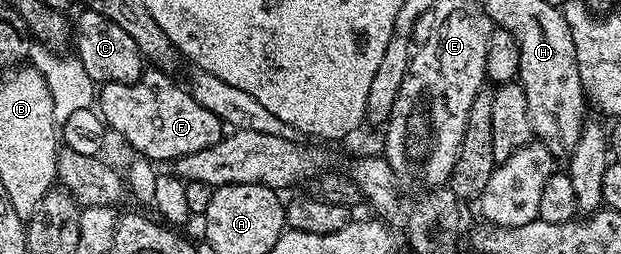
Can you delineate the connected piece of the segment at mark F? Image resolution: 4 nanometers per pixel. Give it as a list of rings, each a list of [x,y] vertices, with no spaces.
[[[147,70],[132,84],[105,84],[97,92],[97,108],[106,121],[106,127],[112,133],[115,131],[129,147],[136,148],[139,151],[136,153],[140,157],[152,162],[160,162],[159,160],[177,162],[182,156],[197,154],[213,146],[225,135],[224,123],[201,106],[200,102],[195,101],[184,85],[182,88],[171,79],[166,72]]]

